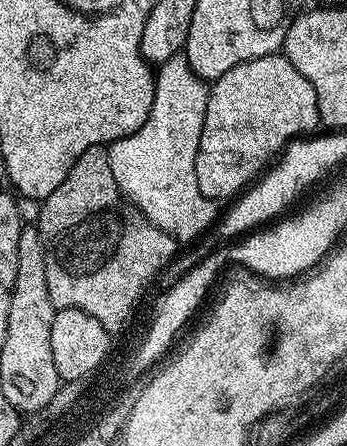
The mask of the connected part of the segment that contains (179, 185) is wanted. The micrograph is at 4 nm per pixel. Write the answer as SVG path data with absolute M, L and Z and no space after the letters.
M184 53L160 63L154 82L155 98L147 120L131 136L110 143L109 163L122 195L143 211L149 222L187 244L195 235L208 231L219 216L218 203L203 196L195 174L209 86L191 68Z

